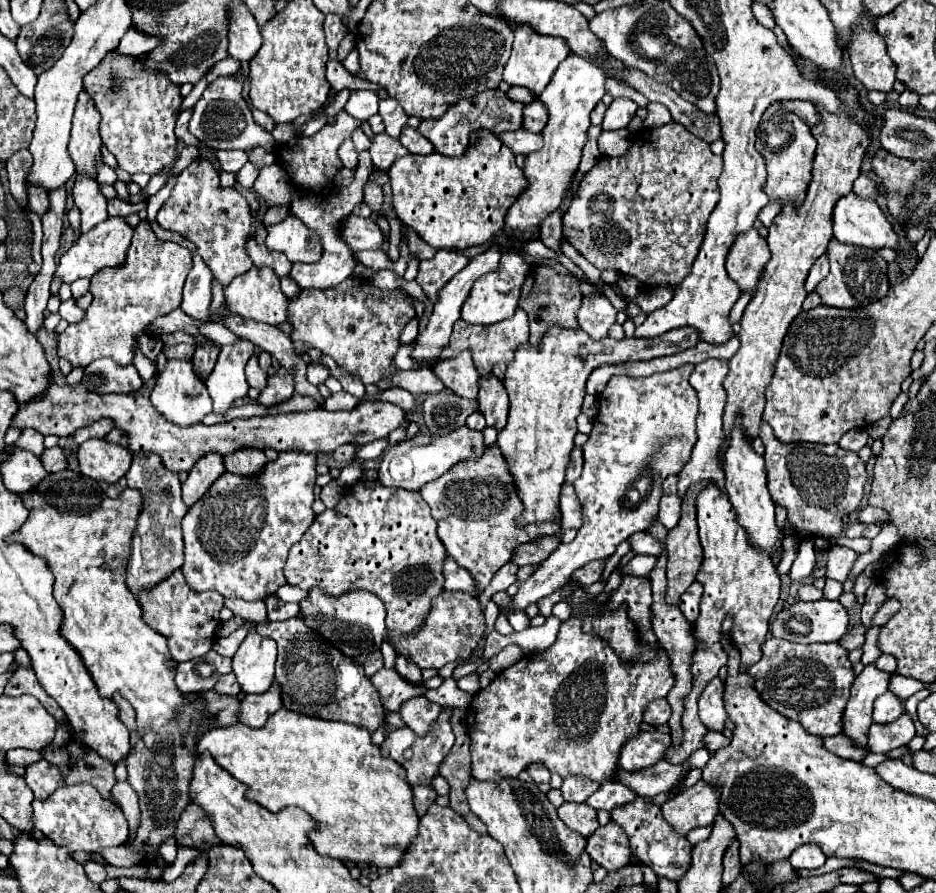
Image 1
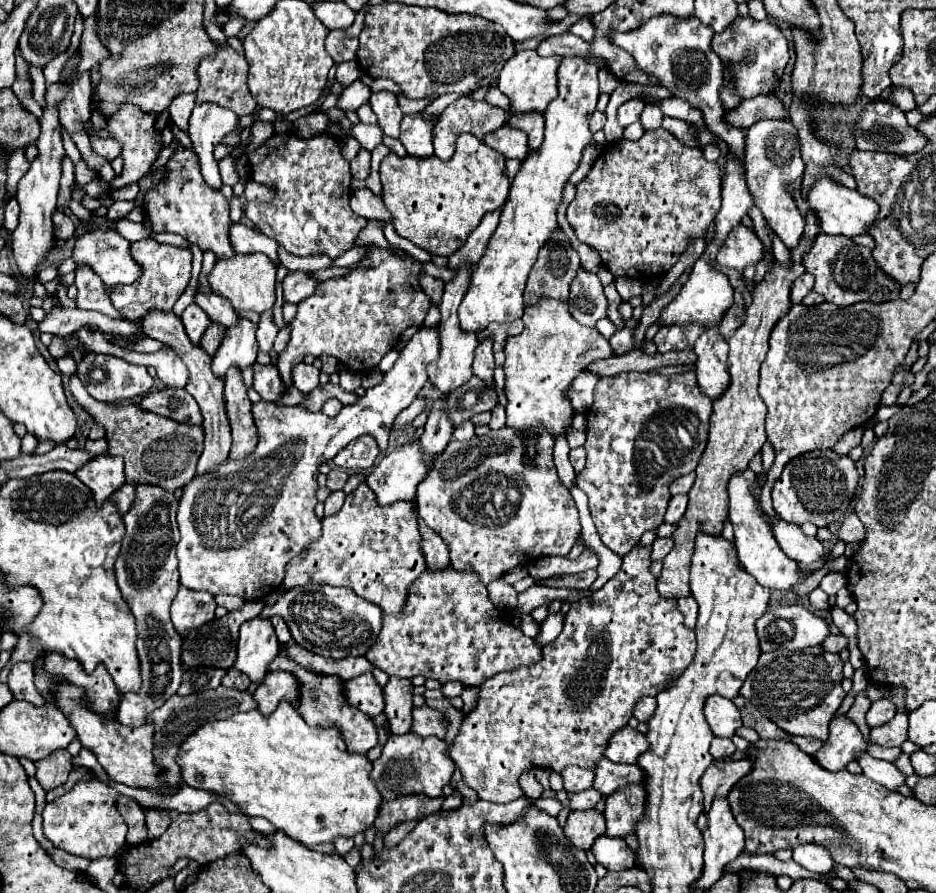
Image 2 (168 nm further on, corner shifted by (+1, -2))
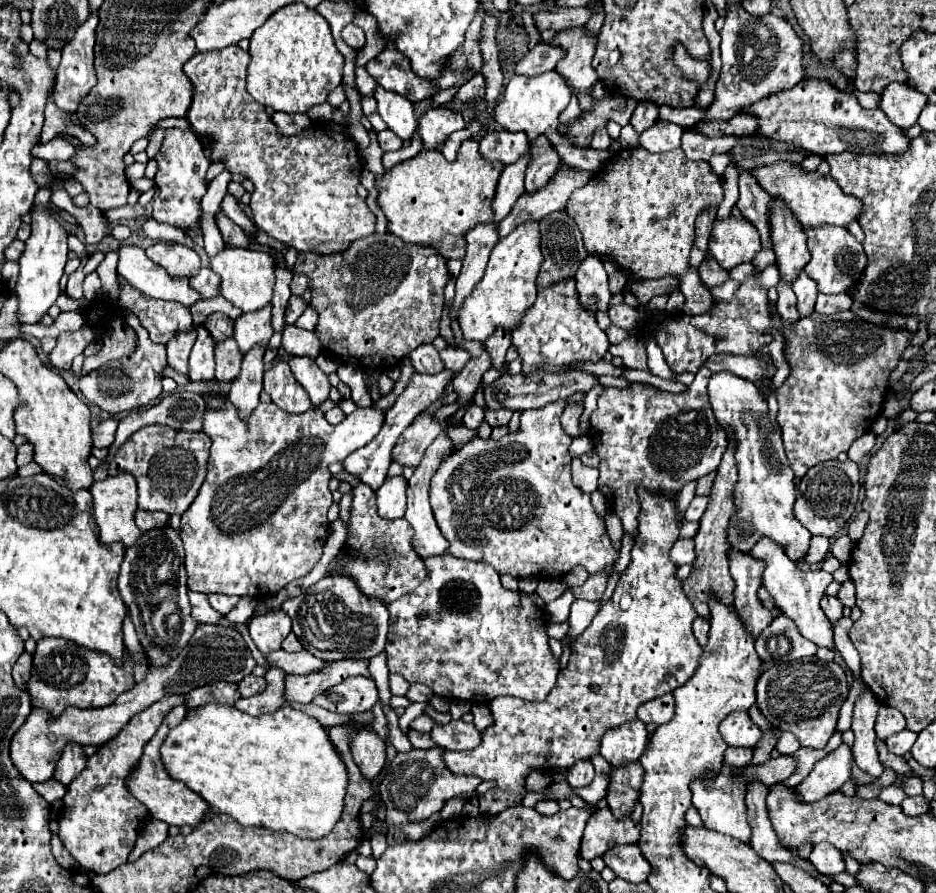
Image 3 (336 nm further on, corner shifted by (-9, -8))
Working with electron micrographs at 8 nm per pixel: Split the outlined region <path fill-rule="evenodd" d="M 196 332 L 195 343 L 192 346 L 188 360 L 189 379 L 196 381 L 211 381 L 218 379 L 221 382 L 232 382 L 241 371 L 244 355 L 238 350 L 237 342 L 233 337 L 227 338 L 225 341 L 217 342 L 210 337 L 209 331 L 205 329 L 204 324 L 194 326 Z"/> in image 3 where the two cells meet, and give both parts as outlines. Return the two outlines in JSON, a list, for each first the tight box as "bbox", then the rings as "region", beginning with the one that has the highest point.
[{"bbox":[188,324,216,381],"region":[[[197,324],[194,329],[196,339],[188,360],[188,376],[191,381],[211,381],[216,379],[216,343],[204,324]]]},{"bbox":[215,337,244,382],"region":[[[233,337],[215,344],[216,379],[232,382],[241,371],[244,355],[238,350]]]}]

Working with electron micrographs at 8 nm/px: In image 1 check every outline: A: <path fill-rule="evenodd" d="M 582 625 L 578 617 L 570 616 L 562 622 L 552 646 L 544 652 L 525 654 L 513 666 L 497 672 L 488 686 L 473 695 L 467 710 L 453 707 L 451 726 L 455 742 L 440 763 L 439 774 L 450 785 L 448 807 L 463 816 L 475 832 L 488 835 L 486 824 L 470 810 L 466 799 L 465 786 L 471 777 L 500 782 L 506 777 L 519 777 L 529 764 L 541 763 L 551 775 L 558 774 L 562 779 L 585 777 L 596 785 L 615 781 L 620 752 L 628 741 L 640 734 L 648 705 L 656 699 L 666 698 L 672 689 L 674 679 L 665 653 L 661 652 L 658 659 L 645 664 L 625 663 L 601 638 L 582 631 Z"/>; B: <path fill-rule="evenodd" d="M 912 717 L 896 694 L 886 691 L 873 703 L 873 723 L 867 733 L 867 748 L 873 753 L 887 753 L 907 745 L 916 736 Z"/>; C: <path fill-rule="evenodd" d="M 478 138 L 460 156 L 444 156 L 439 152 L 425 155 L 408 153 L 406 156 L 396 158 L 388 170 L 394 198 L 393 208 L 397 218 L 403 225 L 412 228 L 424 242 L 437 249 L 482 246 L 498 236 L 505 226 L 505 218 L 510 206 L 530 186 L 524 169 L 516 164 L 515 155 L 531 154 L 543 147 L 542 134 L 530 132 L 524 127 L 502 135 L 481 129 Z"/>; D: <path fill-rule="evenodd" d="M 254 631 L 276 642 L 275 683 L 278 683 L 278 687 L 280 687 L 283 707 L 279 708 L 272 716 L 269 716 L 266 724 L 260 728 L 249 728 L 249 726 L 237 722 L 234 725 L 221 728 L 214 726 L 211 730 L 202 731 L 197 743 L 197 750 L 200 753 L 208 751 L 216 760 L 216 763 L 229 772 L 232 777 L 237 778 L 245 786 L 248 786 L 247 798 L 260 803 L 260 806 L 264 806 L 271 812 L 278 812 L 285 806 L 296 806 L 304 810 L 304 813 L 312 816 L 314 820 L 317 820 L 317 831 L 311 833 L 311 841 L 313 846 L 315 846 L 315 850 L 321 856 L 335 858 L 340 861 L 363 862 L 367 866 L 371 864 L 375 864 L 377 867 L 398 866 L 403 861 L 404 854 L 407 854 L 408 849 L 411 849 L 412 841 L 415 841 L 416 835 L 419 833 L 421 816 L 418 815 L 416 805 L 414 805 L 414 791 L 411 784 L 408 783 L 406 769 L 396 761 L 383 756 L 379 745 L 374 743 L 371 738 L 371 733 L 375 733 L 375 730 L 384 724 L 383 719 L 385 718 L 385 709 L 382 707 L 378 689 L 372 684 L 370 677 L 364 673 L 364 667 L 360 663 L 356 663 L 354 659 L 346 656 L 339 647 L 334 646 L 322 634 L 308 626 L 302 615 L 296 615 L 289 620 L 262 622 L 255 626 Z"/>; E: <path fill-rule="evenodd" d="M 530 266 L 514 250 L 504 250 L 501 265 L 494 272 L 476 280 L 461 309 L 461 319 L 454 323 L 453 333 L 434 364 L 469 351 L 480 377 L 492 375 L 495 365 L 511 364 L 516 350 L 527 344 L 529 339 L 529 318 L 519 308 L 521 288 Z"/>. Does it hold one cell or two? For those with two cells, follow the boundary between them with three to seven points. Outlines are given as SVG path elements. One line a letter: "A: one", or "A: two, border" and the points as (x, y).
A: two, border (466, 710), (464, 724), (469, 738), (471, 776)
B: two, border (905, 711), (894, 721), (873, 723)
C: two, border (499, 135), (499, 139), (514, 155)
D: two, border (282, 707), (322, 719), (358, 724), (370, 733)
E: two, border (518, 308), (508, 317), (490, 324), (470, 323), (461, 319)

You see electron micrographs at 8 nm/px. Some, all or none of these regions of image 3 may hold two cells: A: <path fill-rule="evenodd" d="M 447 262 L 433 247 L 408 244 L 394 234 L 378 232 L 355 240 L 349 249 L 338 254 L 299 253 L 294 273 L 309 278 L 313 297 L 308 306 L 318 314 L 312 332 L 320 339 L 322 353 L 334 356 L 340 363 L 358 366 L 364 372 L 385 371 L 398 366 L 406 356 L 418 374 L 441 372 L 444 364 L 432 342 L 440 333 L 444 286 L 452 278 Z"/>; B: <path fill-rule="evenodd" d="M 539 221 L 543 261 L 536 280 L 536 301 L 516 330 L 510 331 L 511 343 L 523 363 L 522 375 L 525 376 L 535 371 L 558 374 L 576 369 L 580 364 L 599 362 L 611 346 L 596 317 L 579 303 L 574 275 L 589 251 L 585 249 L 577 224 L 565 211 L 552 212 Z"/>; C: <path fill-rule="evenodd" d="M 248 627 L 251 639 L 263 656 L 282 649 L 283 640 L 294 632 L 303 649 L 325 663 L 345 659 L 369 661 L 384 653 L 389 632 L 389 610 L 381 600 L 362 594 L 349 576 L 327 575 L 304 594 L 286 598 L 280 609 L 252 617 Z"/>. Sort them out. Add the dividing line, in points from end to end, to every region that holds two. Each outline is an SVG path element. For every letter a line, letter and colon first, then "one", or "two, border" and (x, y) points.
A: two, border (431, 343), (420, 344), (407, 355)
B: two, border (573, 279), (555, 283), (538, 287)
C: two, border (279, 609), (289, 618), (292, 631)

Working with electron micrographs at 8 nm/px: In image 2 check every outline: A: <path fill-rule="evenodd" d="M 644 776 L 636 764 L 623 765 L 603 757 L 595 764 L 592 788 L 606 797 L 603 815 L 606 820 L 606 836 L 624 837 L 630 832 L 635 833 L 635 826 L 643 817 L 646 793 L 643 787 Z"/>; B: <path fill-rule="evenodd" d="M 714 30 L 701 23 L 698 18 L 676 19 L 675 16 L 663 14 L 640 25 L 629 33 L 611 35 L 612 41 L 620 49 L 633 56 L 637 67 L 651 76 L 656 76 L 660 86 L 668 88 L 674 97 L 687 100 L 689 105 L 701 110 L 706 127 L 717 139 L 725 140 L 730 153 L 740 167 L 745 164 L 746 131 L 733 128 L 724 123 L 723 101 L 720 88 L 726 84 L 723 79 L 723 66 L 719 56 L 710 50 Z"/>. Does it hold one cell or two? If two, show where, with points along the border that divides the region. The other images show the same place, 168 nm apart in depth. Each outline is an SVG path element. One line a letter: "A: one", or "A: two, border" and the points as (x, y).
A: two, border (641, 784), (638, 782), (628, 783), (623, 787), (613, 790), (606, 797)
B: one

